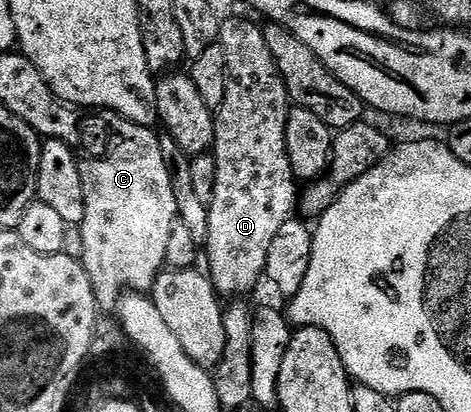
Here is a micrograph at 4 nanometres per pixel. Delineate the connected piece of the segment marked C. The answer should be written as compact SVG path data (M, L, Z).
M110 114L102 122L106 129L106 151L103 152L102 158L94 158L91 162L83 161L82 167L82 187L84 188L84 220L80 227L82 233L82 254L80 261L82 266L88 272L92 280L94 295L98 301L99 307L103 311L110 312L118 305L119 298L127 292L150 292L154 289L154 282L162 273L166 266L166 249L168 248L168 236L172 234L172 228L178 222L178 205L176 196L172 188L172 176L168 176L168 164L164 164L164 152L160 152L160 137L155 131L148 126L141 126L135 122L130 122L127 118L122 118L118 114Z

